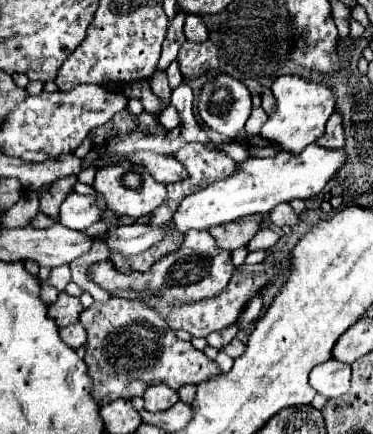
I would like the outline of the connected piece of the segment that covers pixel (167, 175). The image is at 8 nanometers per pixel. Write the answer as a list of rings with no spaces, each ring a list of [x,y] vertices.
[[[136,151],[128,155],[128,161],[134,165],[144,165],[158,183],[174,183],[178,181],[178,177],[182,177],[182,165],[178,165],[178,161],[174,161],[172,155],[160,155],[154,151]]]

